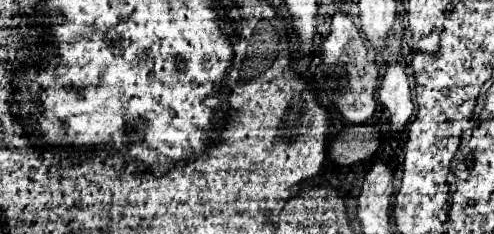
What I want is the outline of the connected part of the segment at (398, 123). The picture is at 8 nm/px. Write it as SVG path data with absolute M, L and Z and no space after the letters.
M390 63L388 71L380 83L378 99L388 111L388 119L392 129L402 131L414 113L414 105L410 99L410 85L400 63Z

